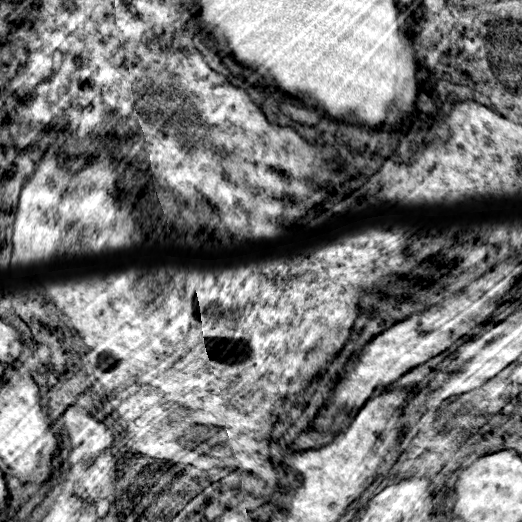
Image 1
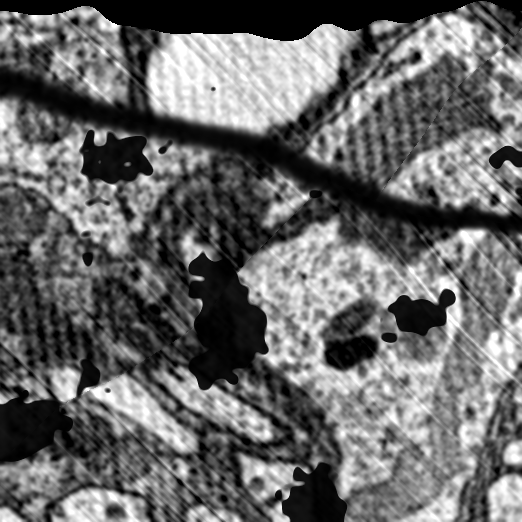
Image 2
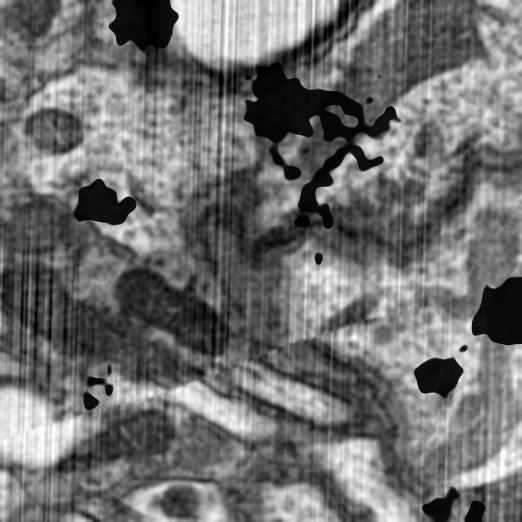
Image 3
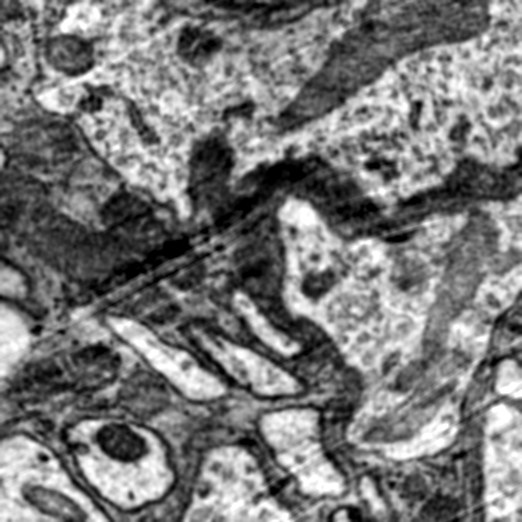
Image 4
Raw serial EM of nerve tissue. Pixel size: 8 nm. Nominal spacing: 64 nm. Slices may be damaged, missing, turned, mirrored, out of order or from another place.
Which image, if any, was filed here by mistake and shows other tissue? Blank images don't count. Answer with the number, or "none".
none

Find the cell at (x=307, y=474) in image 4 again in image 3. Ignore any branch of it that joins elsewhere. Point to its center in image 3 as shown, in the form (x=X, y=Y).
(x=355, y=464)

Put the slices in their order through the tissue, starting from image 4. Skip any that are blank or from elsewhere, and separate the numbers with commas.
4, 3, 2, 1

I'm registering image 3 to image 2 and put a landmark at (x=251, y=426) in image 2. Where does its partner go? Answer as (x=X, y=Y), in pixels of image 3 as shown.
(x=304, y=402)

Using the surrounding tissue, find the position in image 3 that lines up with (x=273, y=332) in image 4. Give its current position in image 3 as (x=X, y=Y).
(x=324, y=363)

